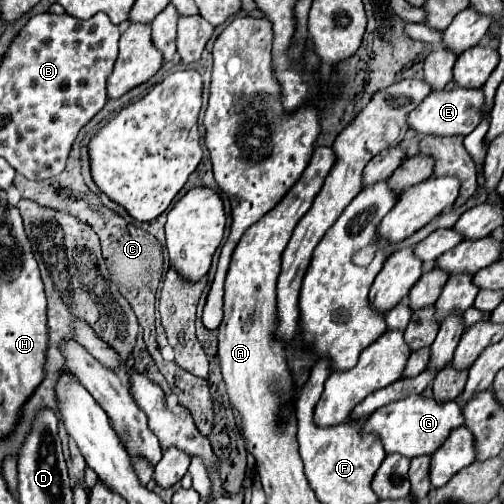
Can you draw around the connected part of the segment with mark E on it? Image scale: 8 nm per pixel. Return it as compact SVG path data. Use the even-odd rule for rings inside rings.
M454 87L452 91L432 91L414 113L408 117L410 129L414 129L420 135L462 135L466 137L470 131L476 129L476 125L486 115L486 101L482 89L464 89Z

